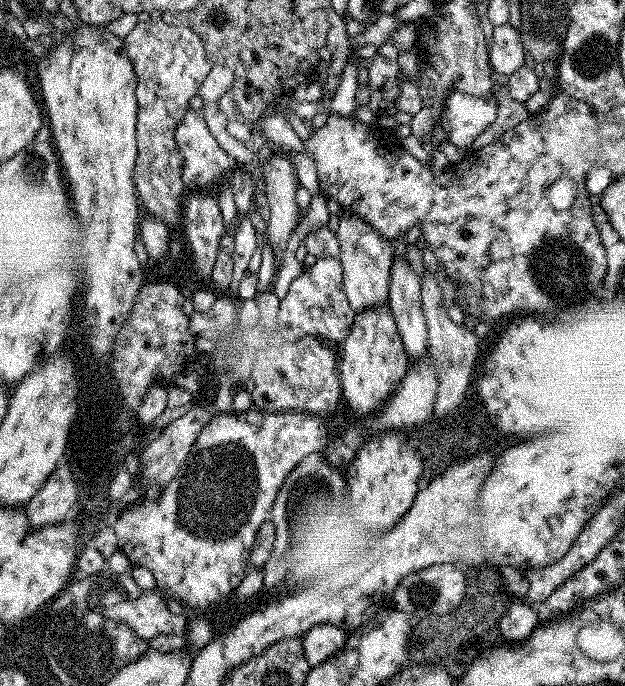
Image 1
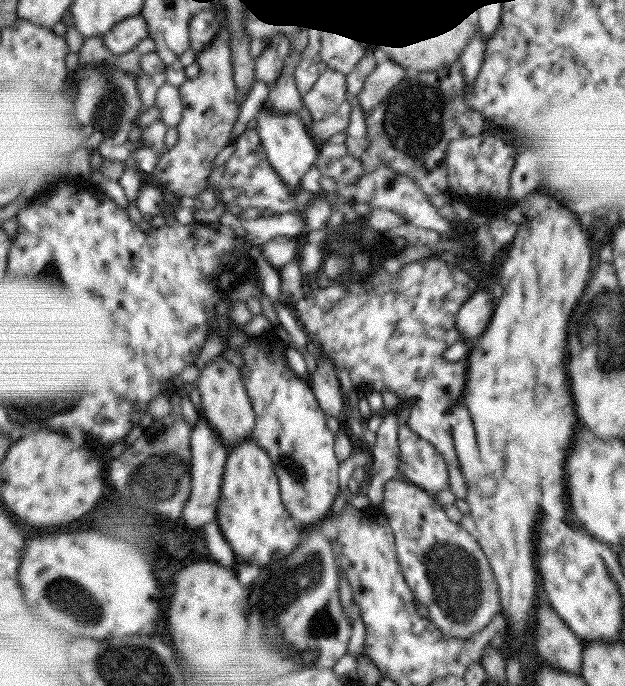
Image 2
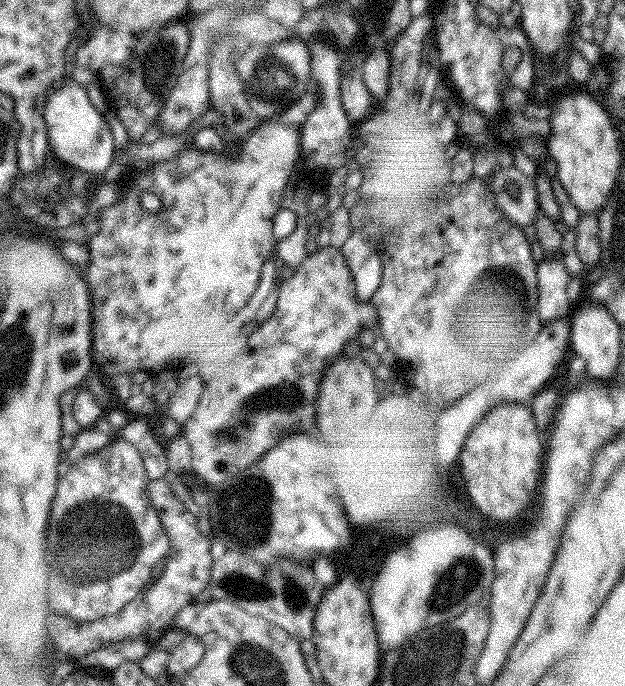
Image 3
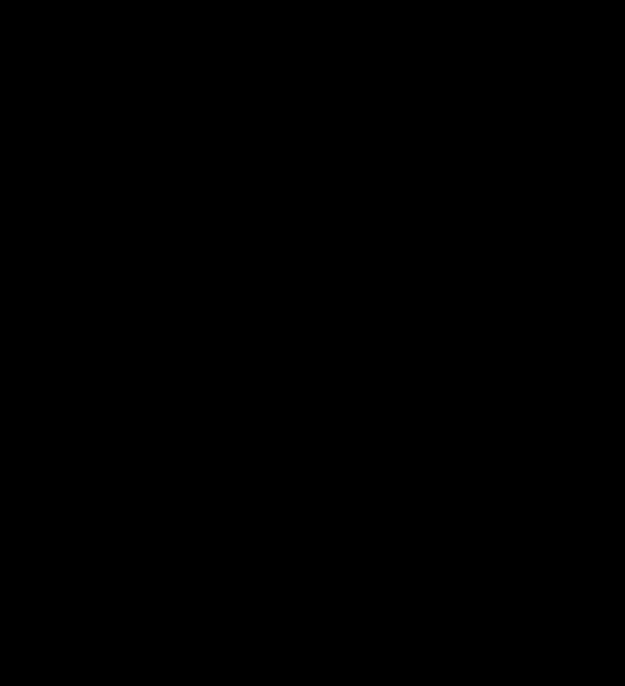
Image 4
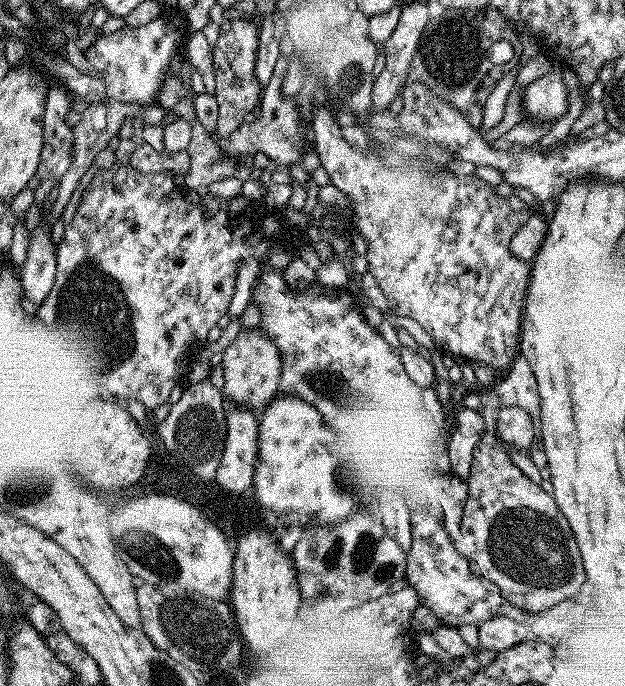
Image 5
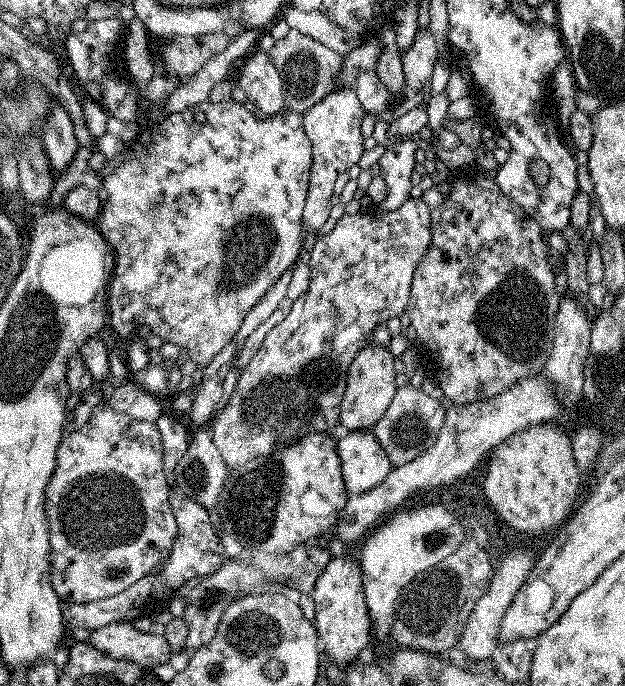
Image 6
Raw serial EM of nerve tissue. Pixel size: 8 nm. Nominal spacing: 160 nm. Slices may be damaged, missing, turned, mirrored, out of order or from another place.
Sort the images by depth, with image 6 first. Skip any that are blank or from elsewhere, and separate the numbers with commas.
6, 3, 5, 2, 1

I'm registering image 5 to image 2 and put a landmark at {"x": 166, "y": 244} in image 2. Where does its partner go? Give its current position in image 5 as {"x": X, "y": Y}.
{"x": 232, "y": 223}

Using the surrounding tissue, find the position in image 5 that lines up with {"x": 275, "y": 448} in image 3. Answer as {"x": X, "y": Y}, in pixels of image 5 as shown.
{"x": 317, "y": 430}

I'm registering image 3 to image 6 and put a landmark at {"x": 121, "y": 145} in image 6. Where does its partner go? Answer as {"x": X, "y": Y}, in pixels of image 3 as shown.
{"x": 94, "y": 195}

